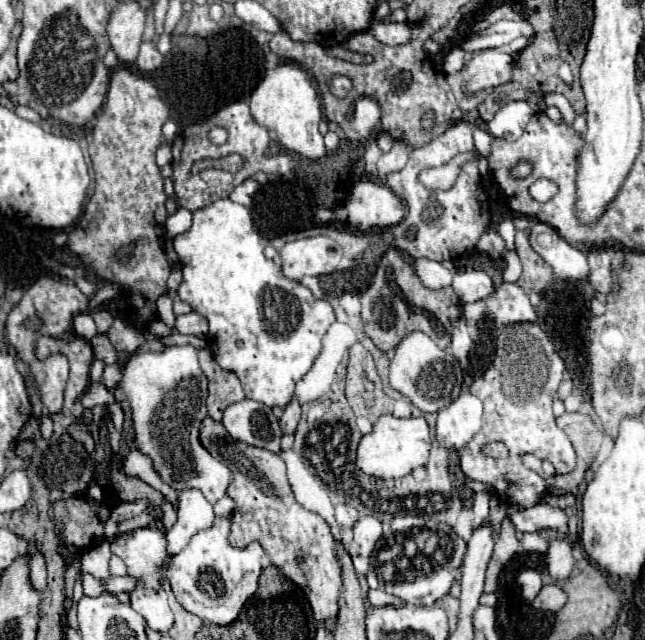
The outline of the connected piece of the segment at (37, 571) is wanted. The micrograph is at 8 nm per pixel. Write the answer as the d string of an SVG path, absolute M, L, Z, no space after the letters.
M35 553L31 557L29 565L29 583L33 585L35 591L45 591L47 587L47 571L45 571L45 559L41 553Z

